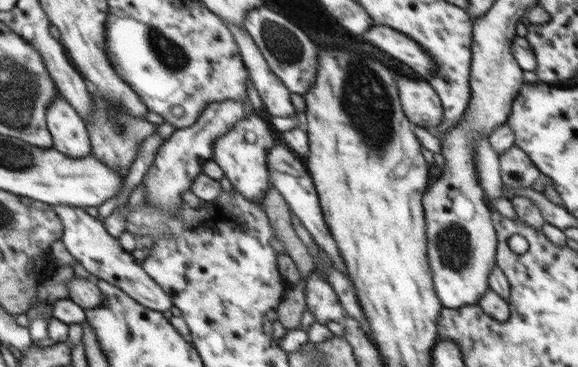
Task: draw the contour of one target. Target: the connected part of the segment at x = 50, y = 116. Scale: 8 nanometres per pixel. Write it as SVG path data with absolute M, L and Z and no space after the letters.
M59 92L54 101L47 111L47 127L53 137L53 148L75 159L91 155L93 146L85 119Z

